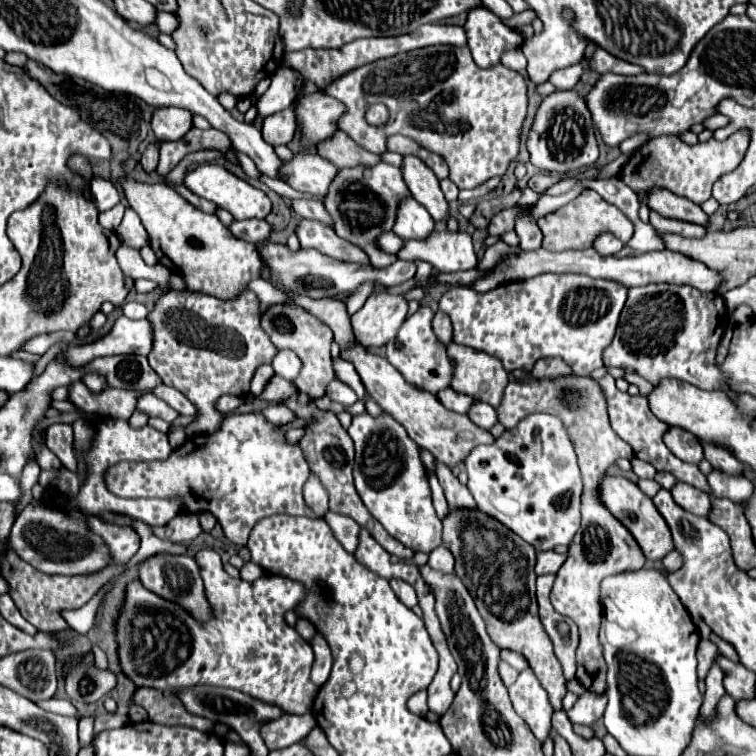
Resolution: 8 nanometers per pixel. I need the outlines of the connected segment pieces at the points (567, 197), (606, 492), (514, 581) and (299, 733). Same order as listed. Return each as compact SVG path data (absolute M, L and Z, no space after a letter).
M577 185L572 190L558 196L543 195L539 198L536 206L529 212L531 220L537 222L546 214L568 204L580 195L583 189L583 187Z
M606 475L602 479L602 485L600 485L600 499L614 513L614 517L620 519L626 525L626 529L634 535L634 539L638 541L638 545L642 547L644 555L650 561L662 561L670 551L674 551L674 541L672 541L670 527L666 525L664 517L658 513L652 499L646 493L642 493L638 489L638 485L634 485L626 477Z
M470 509L470 513L448 511L442 523L442 543L456 559L456 575L462 579L472 599L476 601L476 607L486 621L488 635L498 647L522 653L530 669L540 679L542 687L548 691L552 707L562 709L562 699L568 693L566 677L554 655L552 641L548 639L538 619L534 573L536 549L522 541L514 531L506 529L506 525L500 521L486 517L486 513L480 509Z
M312 713L306 715L284 715L264 725L264 743L268 749L282 749L298 743L316 727Z

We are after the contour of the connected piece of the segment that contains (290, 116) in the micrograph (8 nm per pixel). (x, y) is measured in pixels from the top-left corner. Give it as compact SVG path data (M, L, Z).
M288 107L280 113L274 113L264 119L262 123L262 137L272 147L288 145L296 133L296 119L294 119L294 107Z

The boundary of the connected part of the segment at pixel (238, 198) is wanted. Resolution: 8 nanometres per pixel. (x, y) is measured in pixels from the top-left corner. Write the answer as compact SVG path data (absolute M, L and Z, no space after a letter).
M206 163L206 165L198 165L196 169L192 169L188 175L186 175L186 187L198 195L198 197L204 197L212 203L216 203L218 207L230 211L234 215L234 219L264 219L272 205L270 205L270 199L264 191L252 187L250 183L242 181L240 177L236 177L234 173L230 173L228 169L220 167L220 165L214 165L214 163Z

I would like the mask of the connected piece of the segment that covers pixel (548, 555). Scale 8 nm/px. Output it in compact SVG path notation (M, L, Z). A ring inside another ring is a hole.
M542 551L538 553L538 561L536 561L536 573L544 575L544 573L556 573L566 561L566 555L556 553L556 551Z

